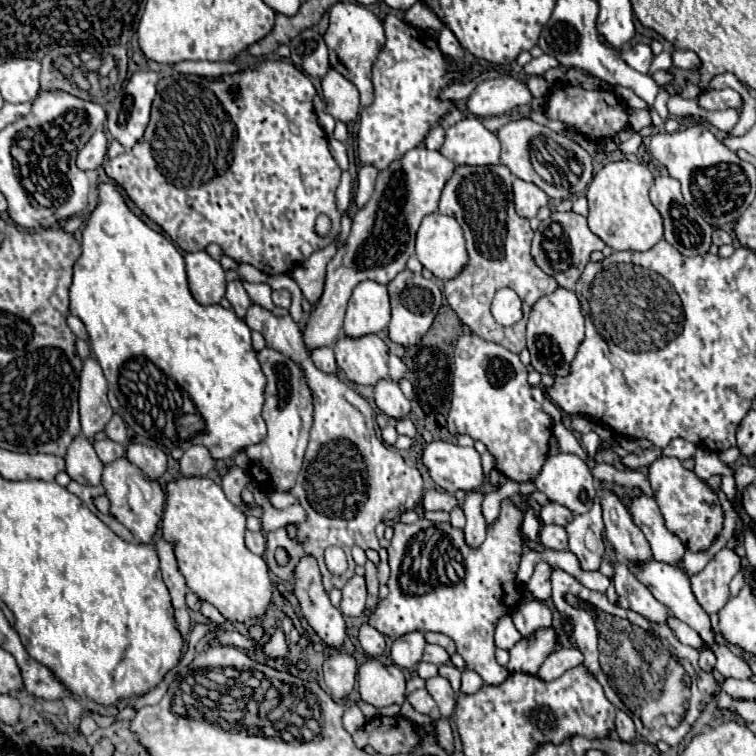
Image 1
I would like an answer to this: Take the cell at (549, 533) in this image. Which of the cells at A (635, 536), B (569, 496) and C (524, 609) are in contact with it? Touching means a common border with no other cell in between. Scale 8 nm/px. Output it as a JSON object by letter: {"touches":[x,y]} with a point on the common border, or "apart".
{"A":"apart","B":"apart","C":"apart"}

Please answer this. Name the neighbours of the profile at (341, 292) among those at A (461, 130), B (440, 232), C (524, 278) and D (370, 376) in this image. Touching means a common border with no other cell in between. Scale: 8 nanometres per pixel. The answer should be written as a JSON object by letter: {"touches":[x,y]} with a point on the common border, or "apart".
{"A":{"touches":[447,158]},"B":{"touches":[418,230]},"C":{"touches":[444,187]},"D":{"touches":[336,338]}}

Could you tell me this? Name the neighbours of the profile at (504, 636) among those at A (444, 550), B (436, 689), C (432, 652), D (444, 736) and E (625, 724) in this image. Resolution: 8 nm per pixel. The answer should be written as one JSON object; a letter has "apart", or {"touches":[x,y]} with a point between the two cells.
{"A":{"touches":[494,628]},"B":"apart","C":"apart","D":"apart","E":"apart"}

